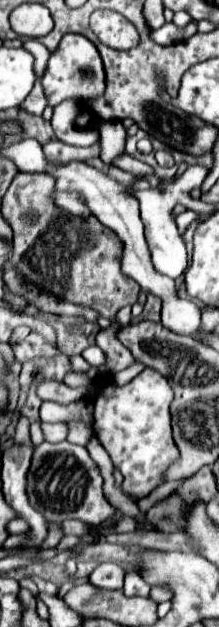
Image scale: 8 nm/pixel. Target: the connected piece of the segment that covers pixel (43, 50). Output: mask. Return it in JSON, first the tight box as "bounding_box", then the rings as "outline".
{"bounding_box":[23,39,49,77],"outline":[[[27,39],[27,41],[23,43],[23,47],[35,57],[37,75],[41,77],[41,73],[45,71],[45,63],[47,63],[47,59],[49,59],[49,49],[47,49],[43,43],[39,43],[37,39]]]}

